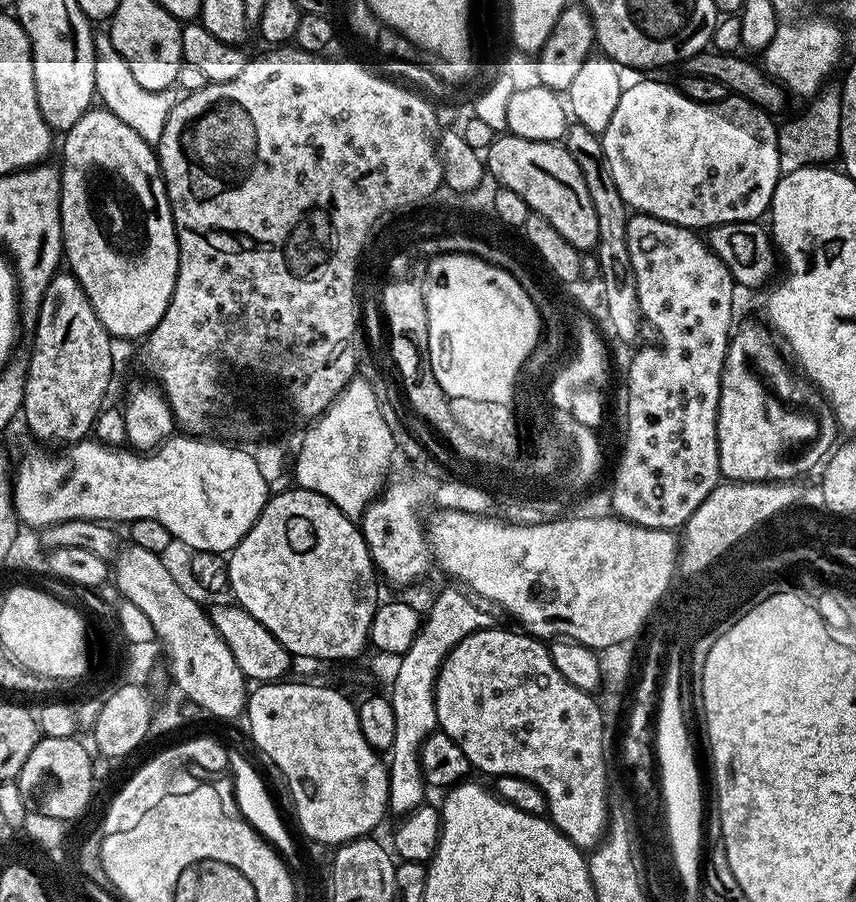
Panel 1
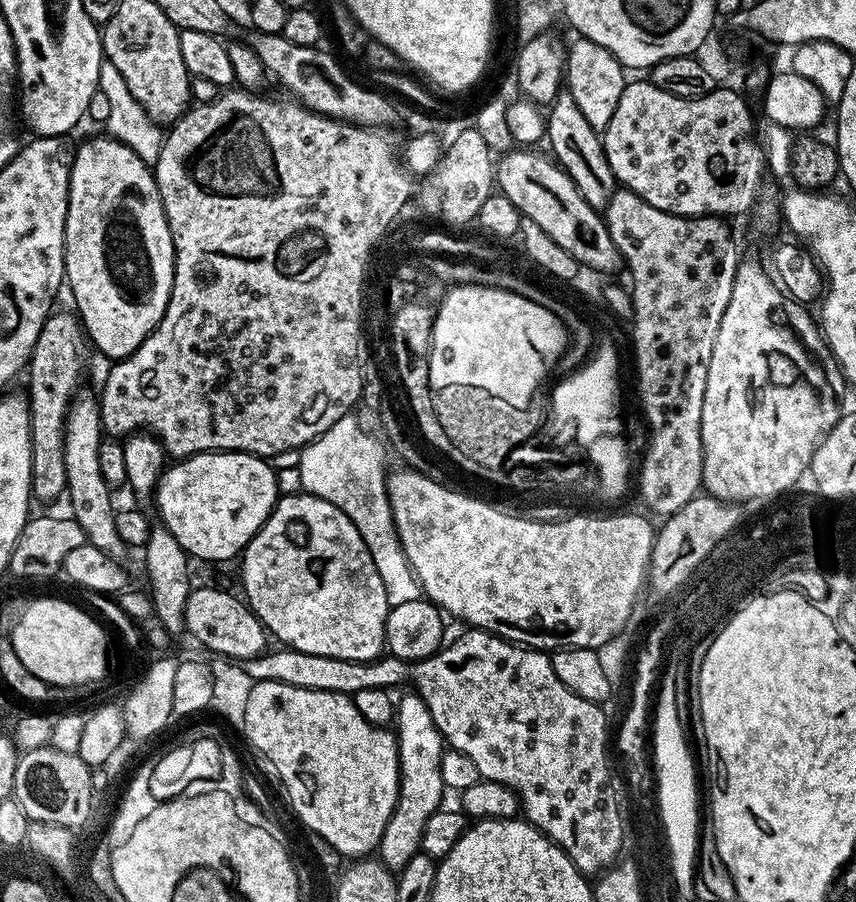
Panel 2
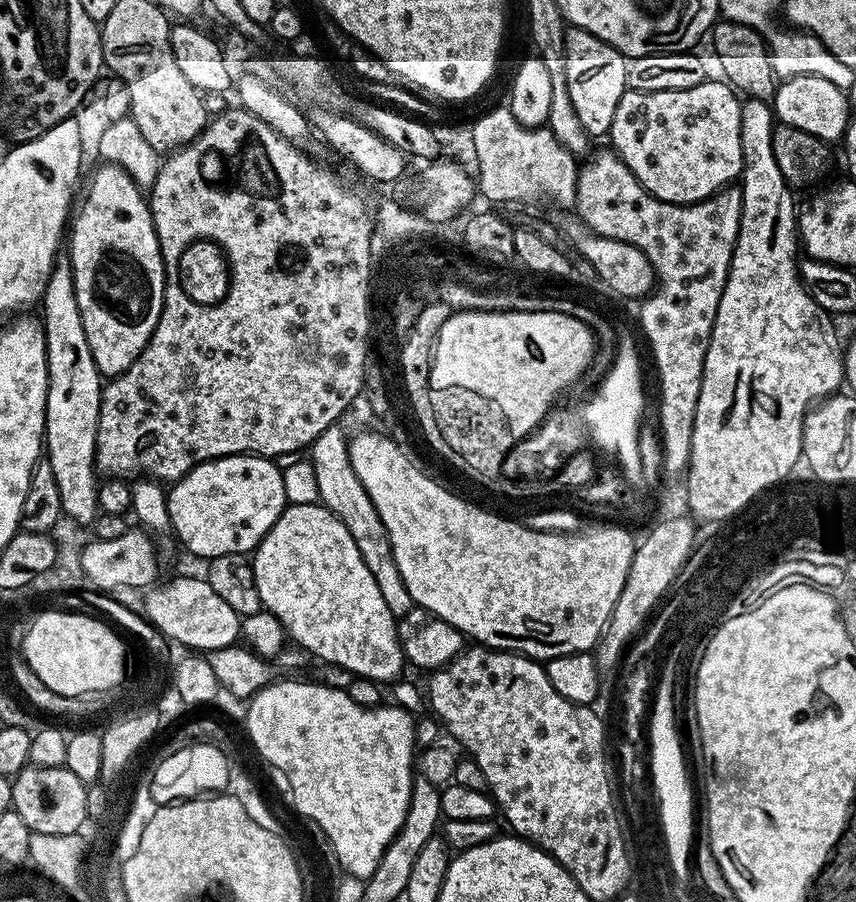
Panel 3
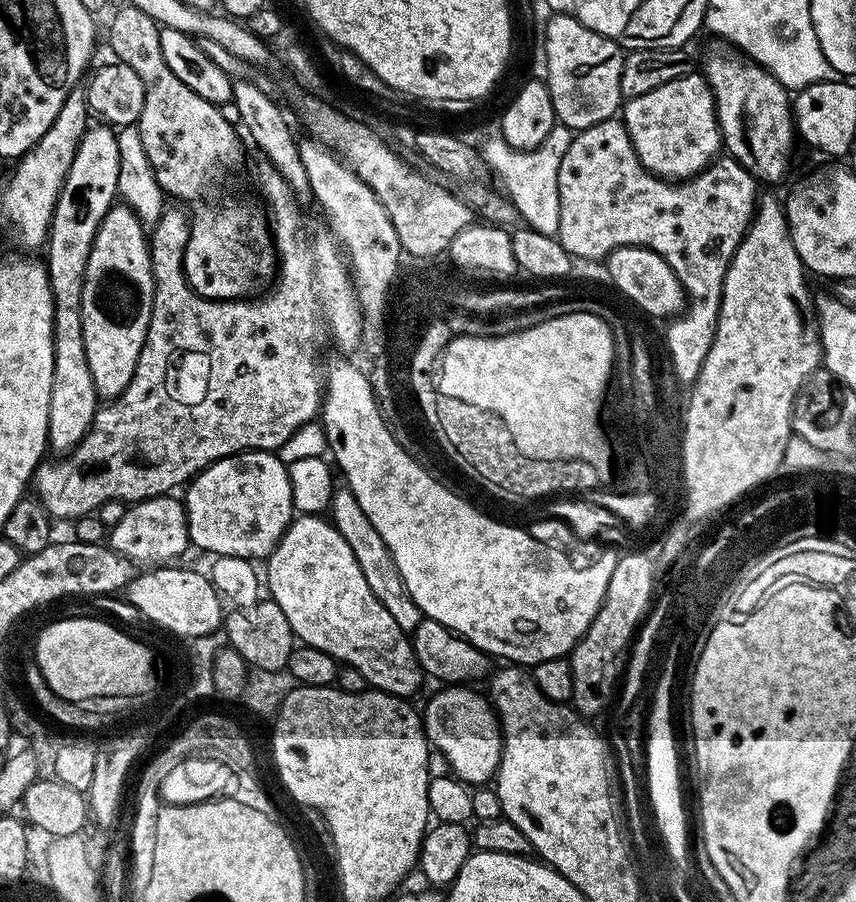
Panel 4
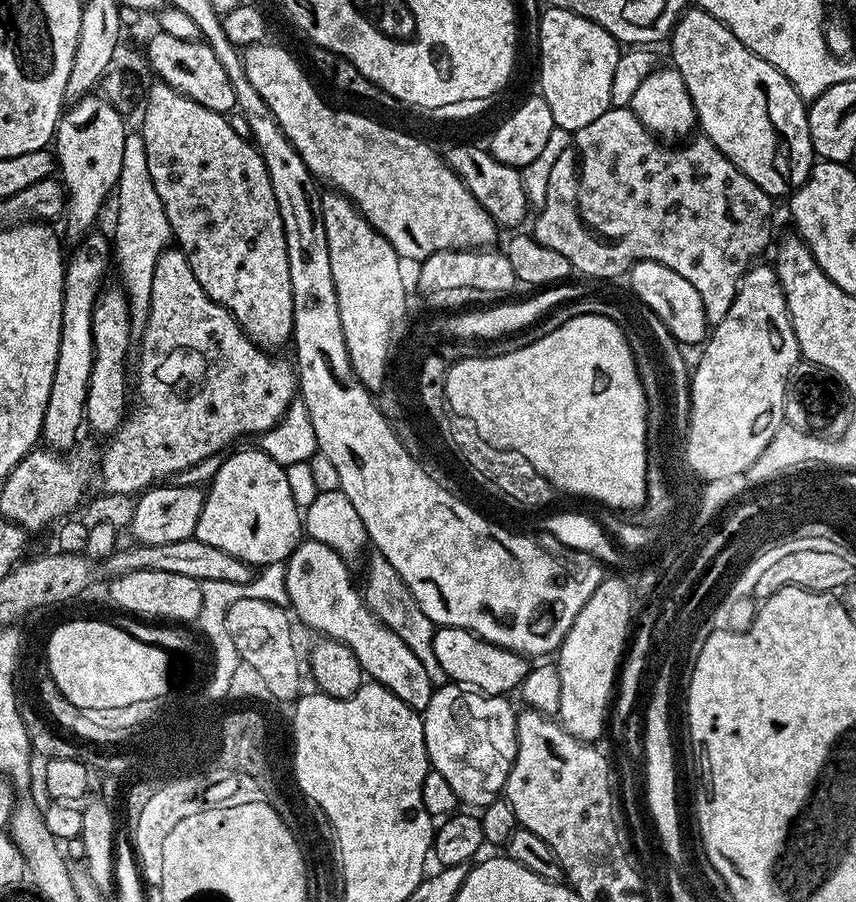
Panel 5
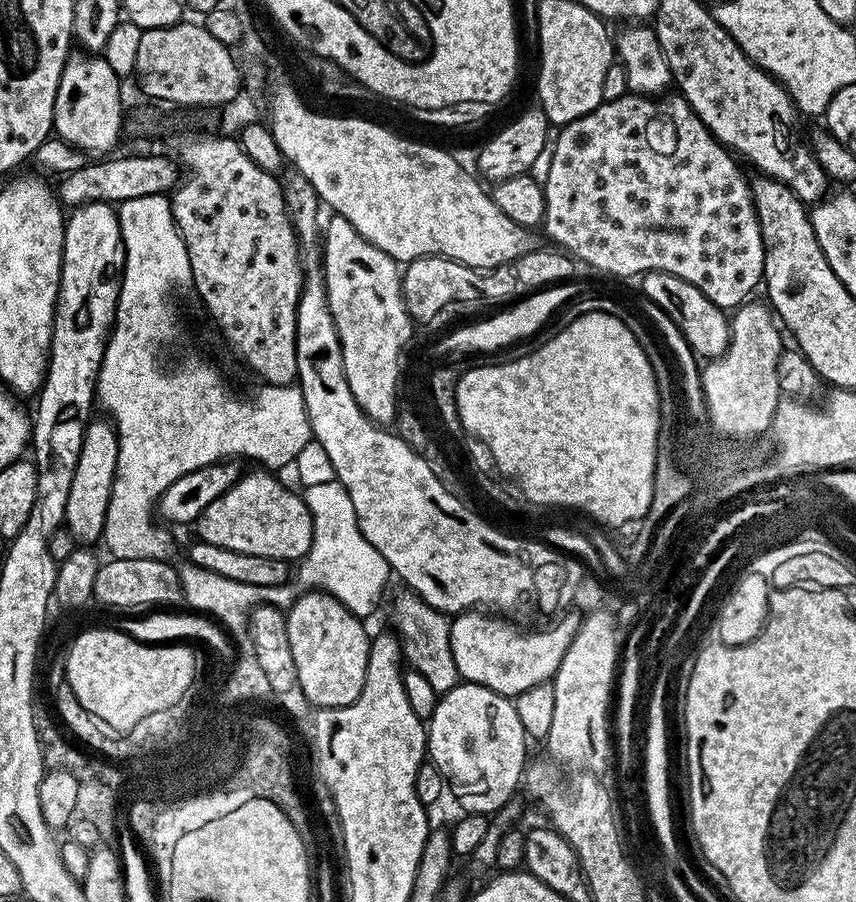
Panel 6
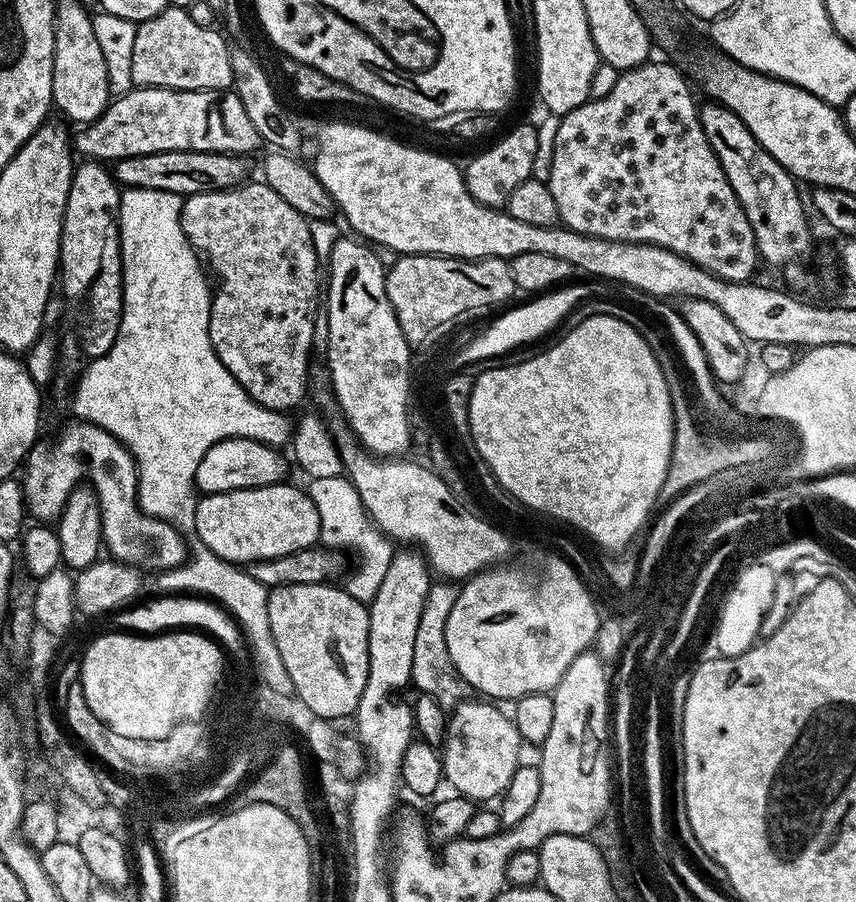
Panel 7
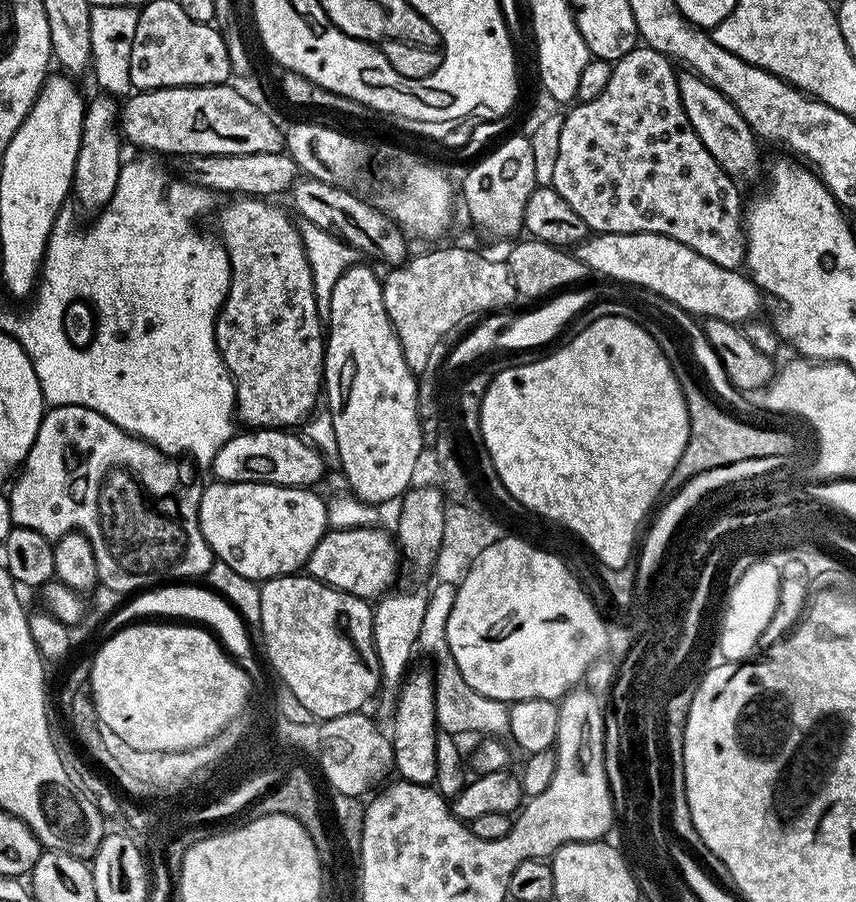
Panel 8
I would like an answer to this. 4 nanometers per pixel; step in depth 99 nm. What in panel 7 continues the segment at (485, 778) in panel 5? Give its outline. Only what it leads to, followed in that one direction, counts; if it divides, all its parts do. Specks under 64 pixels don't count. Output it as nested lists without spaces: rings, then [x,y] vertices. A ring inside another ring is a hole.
[[[467,700],[459,704],[451,711],[448,719],[448,726],[444,736],[444,743],[440,750],[442,760],[443,777],[454,789],[457,795],[468,798],[473,802],[490,802],[503,794],[509,782],[520,765],[520,748],[523,747],[523,740],[518,734],[517,726],[511,717],[504,713],[495,703],[486,700]]]

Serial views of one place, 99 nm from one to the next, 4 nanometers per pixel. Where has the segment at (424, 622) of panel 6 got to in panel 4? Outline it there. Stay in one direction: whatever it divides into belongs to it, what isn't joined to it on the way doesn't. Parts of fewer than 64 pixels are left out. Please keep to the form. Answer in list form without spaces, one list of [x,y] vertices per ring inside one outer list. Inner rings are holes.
[[[340,488],[334,492],[330,505],[331,512],[331,521],[349,543],[350,550],[353,551],[354,558],[357,559],[358,566],[361,567],[362,574],[365,575],[366,582],[369,583],[370,590],[373,591],[378,602],[382,602],[382,606],[386,607],[386,610],[393,615],[394,622],[398,623],[399,628],[410,634],[420,625],[424,615],[410,598],[409,592],[406,591],[397,563],[394,562],[386,542],[383,542],[382,536],[371,525],[361,506],[358,505],[357,499],[347,488]]]

